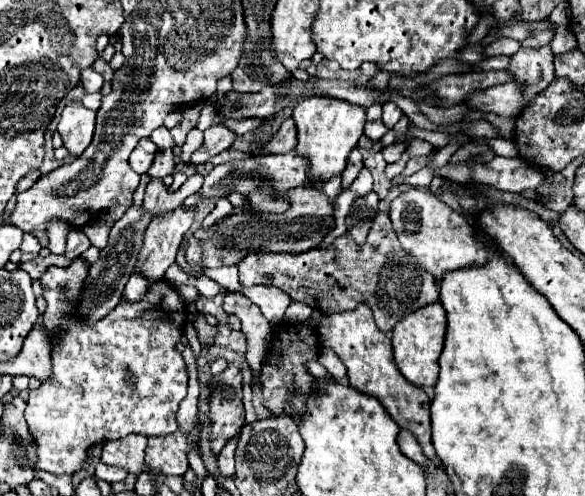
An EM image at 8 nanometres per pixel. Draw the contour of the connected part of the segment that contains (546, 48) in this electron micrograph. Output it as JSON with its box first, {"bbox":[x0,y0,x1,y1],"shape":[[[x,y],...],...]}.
{"bbox":[509,45,553,105],"shape":[[[543,45],[537,49],[519,49],[511,57],[509,71],[513,73],[513,79],[525,85],[525,105],[533,101],[533,97],[543,91],[553,79],[553,51],[551,45]]]}

